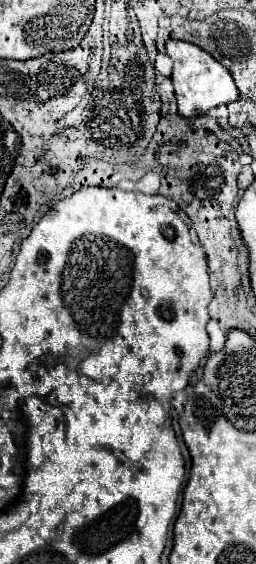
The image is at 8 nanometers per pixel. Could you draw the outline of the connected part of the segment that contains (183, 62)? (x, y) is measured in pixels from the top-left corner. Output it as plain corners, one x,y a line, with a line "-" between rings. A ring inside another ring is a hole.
167,40
165,42
167,54
173,58
173,86
175,86
175,98
179,106
179,114
183,118
197,118
207,114
211,108
235,102
239,98
237,86
227,72
223,64
219,64
211,54
207,54
203,48
183,42
183,40

